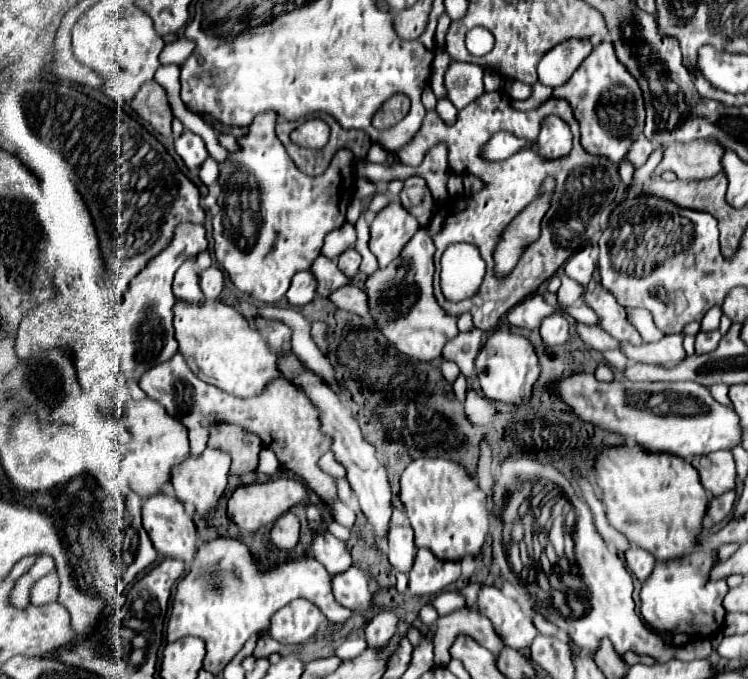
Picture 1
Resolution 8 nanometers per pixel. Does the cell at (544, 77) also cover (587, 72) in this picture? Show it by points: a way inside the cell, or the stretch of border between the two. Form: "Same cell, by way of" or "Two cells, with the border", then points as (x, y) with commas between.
Two cells, with the border (553, 88), (558, 88), (566, 83), (574, 74), (574, 71), (584, 62), (584, 59), (590, 55), (594, 43)

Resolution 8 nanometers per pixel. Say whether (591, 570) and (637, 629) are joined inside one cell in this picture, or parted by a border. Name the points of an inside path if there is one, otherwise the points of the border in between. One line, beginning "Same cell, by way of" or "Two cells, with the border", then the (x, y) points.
Same cell, by way of (604, 603)

